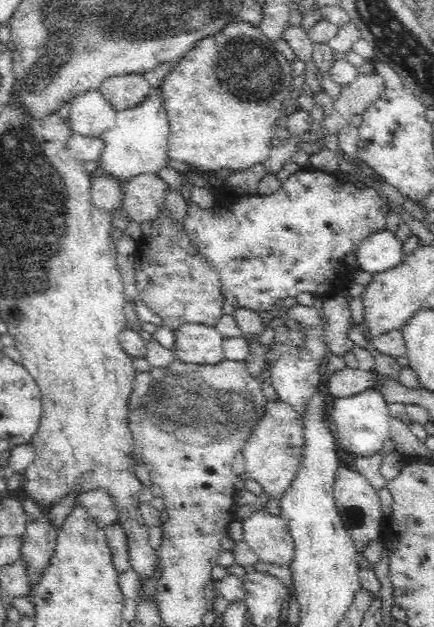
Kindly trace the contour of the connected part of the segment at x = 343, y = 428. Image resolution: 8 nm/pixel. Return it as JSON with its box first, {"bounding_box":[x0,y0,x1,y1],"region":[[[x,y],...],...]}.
{"bounding_box":[330,391,390,457],"region":[[[363,391],[357,395],[335,398],[330,406],[336,442],[355,457],[369,457],[381,453],[383,443],[390,436],[387,402],[379,391]]]}

